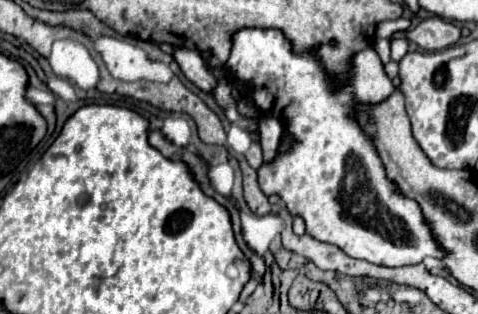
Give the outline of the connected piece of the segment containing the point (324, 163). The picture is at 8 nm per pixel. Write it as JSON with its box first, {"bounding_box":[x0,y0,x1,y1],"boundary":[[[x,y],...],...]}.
{"bounding_box":[225,28,447,266],"boundary":[[[241,28],[233,35],[231,56],[225,64],[231,78],[239,78],[245,84],[245,94],[255,102],[255,106],[279,120],[289,120],[287,132],[299,140],[293,144],[287,154],[275,158],[273,164],[263,164],[259,174],[259,184],[267,196],[279,194],[293,216],[303,216],[307,224],[307,234],[313,238],[339,246],[345,254],[367,260],[379,266],[407,266],[419,264],[425,258],[443,260],[447,252],[435,244],[435,236],[431,236],[431,226],[423,218],[419,204],[403,192],[399,192],[397,184],[387,178],[385,164],[375,148],[375,138],[363,130],[357,122],[355,106],[357,104],[379,104],[395,92],[393,82],[385,76],[383,64],[377,52],[367,46],[349,60],[349,70],[345,80],[341,82],[337,74],[327,72],[323,68],[323,60],[319,60],[319,48],[309,48],[307,52],[295,52],[291,48],[291,40],[283,36],[279,30],[265,30],[265,28]]]}

